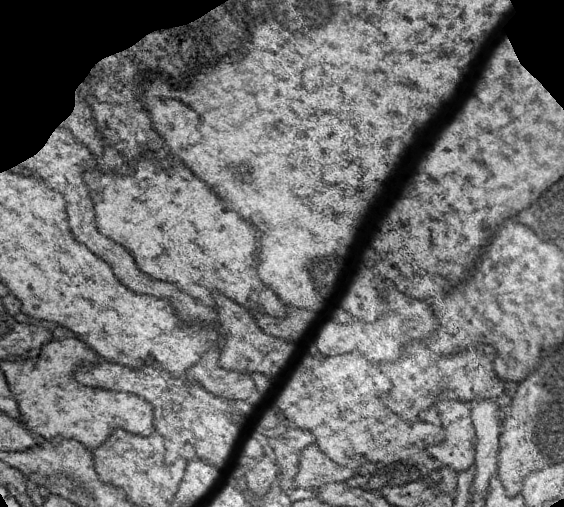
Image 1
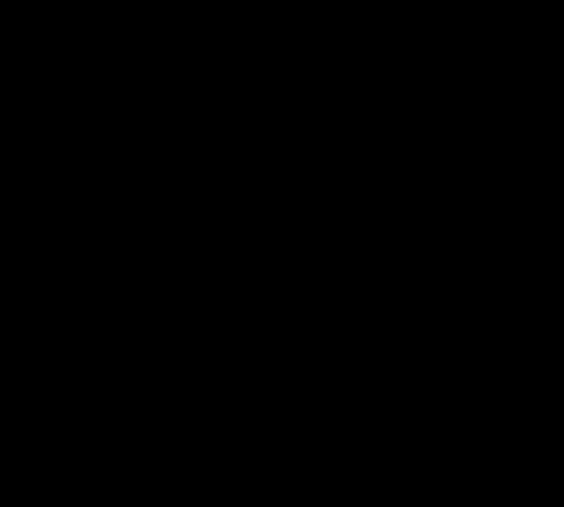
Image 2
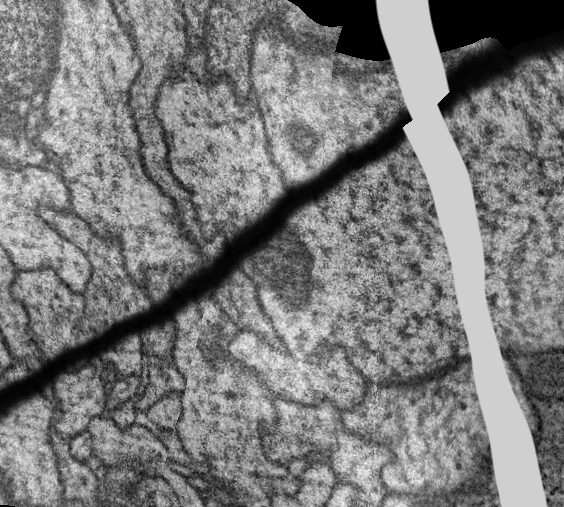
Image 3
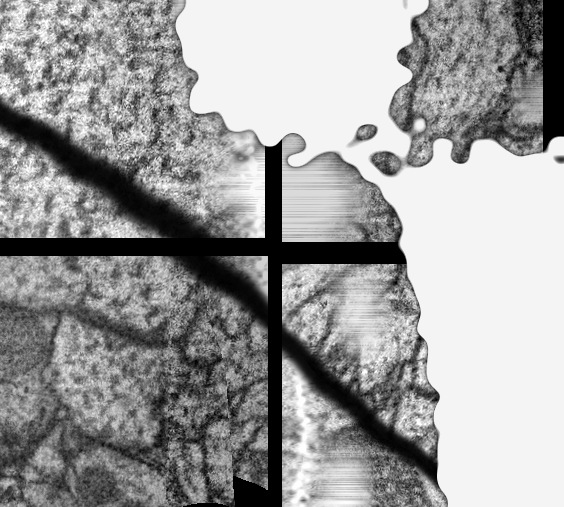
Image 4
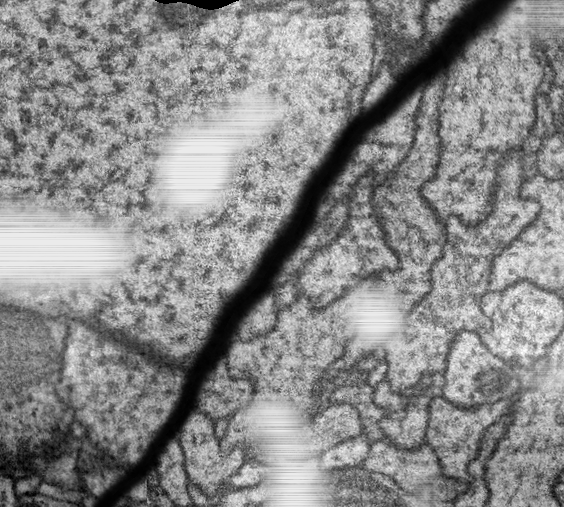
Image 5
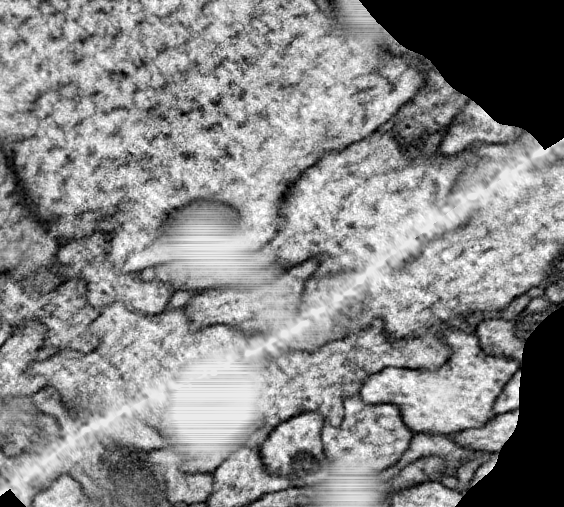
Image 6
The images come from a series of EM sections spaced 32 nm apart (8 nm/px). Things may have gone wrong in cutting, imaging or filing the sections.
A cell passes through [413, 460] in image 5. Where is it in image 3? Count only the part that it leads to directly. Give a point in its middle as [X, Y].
[109, 446]

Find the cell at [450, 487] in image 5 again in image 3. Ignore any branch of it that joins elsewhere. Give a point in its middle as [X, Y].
[80, 445]

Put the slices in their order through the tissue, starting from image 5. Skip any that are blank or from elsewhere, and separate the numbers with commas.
5, 4, 6, 1, 3

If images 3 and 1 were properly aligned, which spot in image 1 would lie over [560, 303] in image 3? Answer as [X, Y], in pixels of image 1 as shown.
[528, 148]

